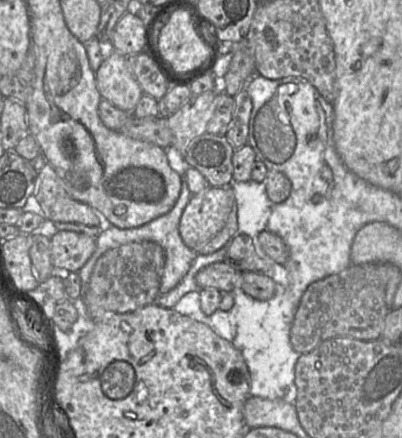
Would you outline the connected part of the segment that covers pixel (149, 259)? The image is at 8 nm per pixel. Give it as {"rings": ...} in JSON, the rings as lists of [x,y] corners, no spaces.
{"rings":[[[151,241],[131,242],[107,250],[96,261],[83,303],[95,321],[110,314],[128,313],[156,302],[165,264],[164,249]]]}

